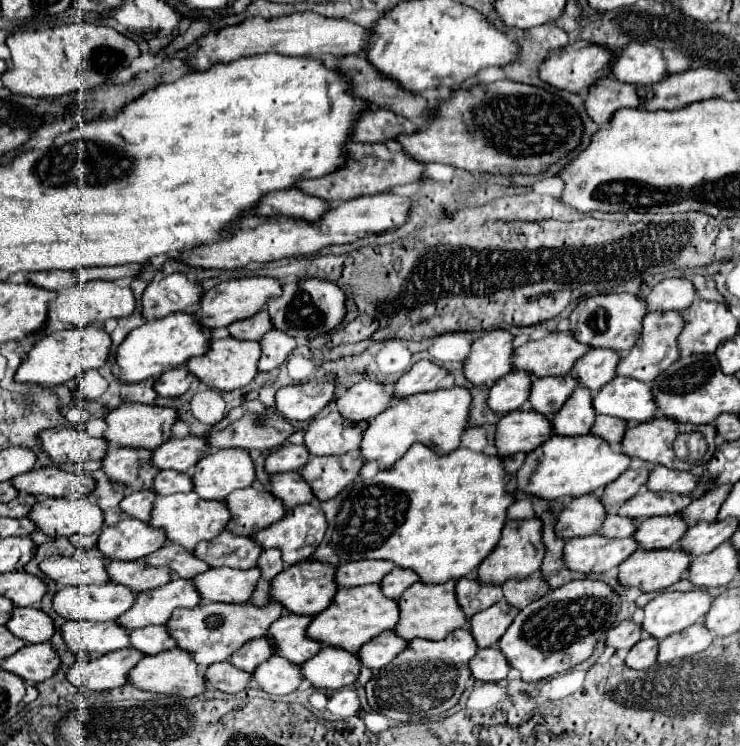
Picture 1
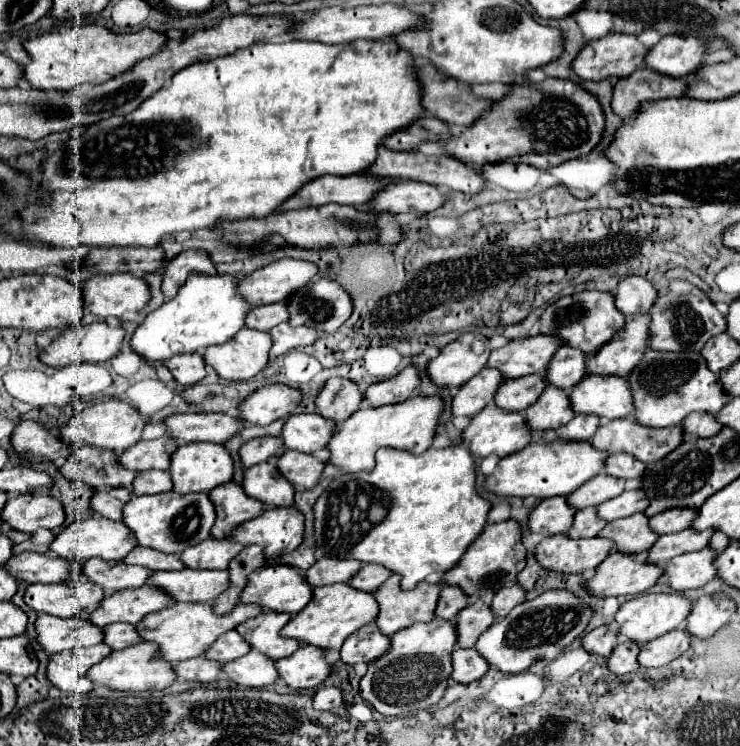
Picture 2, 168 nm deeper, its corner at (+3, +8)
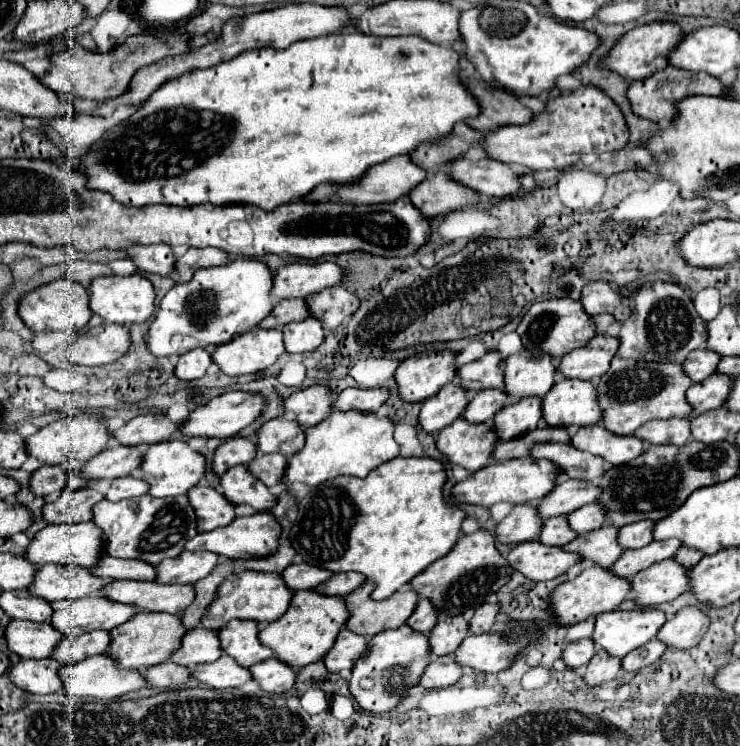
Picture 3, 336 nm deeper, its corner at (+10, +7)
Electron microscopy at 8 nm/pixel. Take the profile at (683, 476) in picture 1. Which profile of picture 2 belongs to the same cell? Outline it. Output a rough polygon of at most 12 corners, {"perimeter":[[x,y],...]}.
{"perimeter":[[628,453],[608,457],[612,477],[644,479],[648,465]]}

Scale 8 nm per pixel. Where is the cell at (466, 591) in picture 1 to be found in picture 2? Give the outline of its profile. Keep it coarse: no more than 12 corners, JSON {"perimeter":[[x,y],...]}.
{"perimeter":[[444,585],[436,615],[454,621],[470,597],[456,585]]}

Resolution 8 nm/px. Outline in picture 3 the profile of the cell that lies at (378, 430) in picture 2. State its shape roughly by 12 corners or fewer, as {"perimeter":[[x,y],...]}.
{"perimeter":[[335,410],[281,480],[365,478],[397,456],[387,416]]}

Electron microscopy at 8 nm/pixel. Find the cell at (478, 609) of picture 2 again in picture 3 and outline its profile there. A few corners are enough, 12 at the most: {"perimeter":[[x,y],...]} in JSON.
{"perimeter":[[461,616],[441,620],[429,632],[429,650],[447,656],[467,636]]}

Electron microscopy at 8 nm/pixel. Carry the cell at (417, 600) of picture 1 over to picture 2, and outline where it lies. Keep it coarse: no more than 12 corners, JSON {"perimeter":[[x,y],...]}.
{"perimeter":[[392,575],[374,597],[376,625],[394,635],[436,615],[440,583],[404,591]]}

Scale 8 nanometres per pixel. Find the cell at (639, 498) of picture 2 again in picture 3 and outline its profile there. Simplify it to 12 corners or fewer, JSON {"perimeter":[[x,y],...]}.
{"perimeter":[[581,506],[567,516],[575,534],[605,526],[601,506]]}

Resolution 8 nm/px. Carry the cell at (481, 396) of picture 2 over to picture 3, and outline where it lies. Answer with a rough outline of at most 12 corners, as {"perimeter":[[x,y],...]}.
{"perimeter":[[445,384],[427,398],[419,426],[437,434],[467,406],[459,384]]}

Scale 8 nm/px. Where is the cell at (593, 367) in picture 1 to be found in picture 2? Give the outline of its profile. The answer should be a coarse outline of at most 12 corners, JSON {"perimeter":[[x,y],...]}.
{"perimeter":[[562,345],[546,373],[548,383],[576,387],[588,375],[586,353]]}

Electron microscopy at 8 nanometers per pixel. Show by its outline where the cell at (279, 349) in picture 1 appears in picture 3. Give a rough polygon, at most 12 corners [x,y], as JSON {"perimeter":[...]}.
{"perimeter":[[317,318],[281,328],[287,352],[313,352],[325,340]]}

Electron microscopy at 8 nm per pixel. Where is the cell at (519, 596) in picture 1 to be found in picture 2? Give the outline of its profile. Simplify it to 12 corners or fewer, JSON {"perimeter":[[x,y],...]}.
{"perimeter":[[518,583],[502,587],[492,601],[496,617],[506,617],[526,601]]}

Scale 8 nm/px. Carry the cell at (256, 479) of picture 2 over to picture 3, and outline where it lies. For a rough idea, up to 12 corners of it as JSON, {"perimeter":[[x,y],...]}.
{"perimeter":[[245,466],[221,480],[223,496],[257,512],[275,506],[275,496]]}

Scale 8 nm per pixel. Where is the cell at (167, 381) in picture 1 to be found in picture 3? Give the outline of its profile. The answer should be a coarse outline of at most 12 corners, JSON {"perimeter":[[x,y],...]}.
{"perimeter":[[211,352],[179,356],[175,374],[183,380],[205,376]]}

